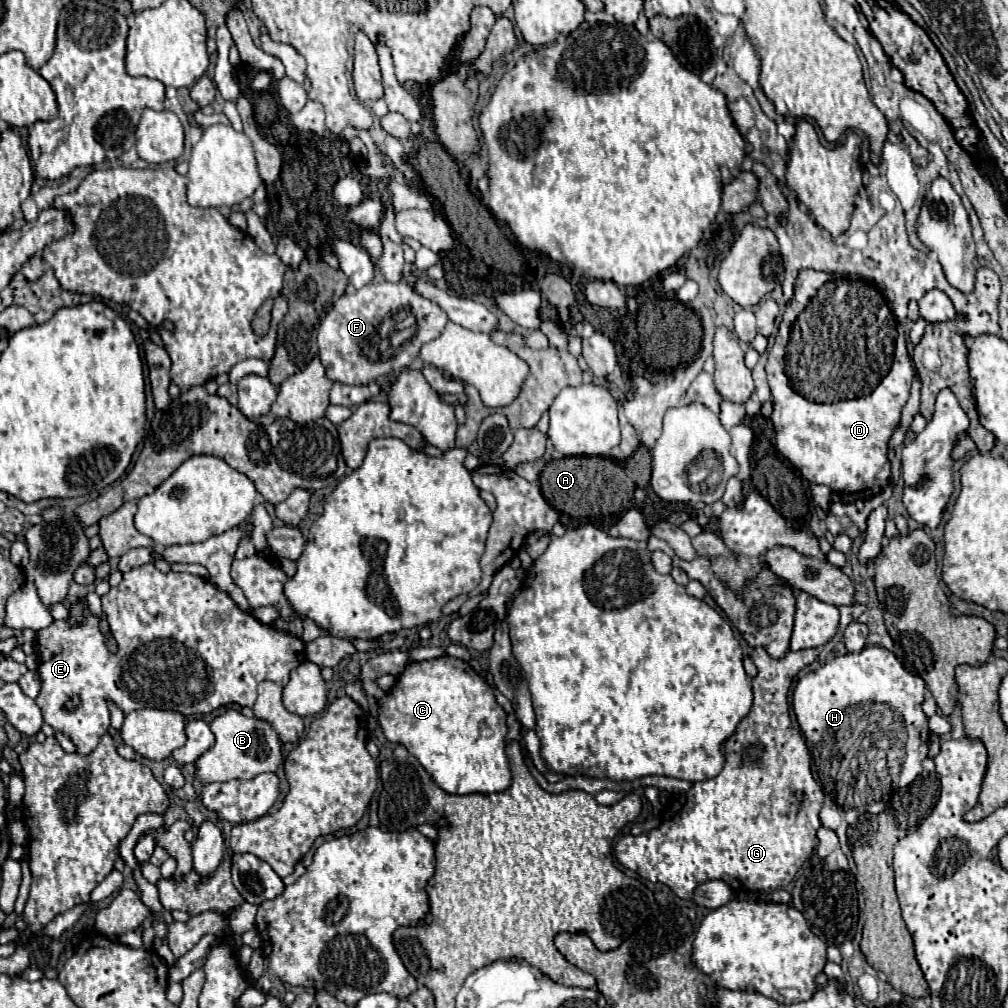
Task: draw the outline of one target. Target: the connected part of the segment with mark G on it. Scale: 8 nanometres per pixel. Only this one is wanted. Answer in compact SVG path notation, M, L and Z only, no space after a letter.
M756 647L750 655L750 659L754 661L756 669L758 669L758 675L752 679L752 689L754 689L754 703L752 703L752 709L750 713L738 723L736 731L724 741L722 749L724 749L724 769L720 771L718 777L712 777L712 779L706 779L706 781L698 781L698 783L692 783L692 787L684 793L684 801L682 801L682 807L680 811L664 821L660 827L648 831L648 833L642 833L642 835L626 835L622 837L616 845L614 845L614 857L626 867L626 869L632 869L636 871L640 877L644 879L650 879L652 883L664 883L668 885L680 899L692 899L694 895L694 889L706 881L714 881L714 879L720 879L724 883L730 885L730 889L734 893L748 893L748 891L774 891L774 889L780 889L784 885L788 885L796 871L802 867L802 863L810 857L810 853L814 851L818 839L816 839L816 831L820 827L820 819L818 819L818 813L824 805L824 793L822 793L822 787L814 781L812 773L810 773L810 753L808 753L808 747L804 743L804 737L800 735L798 729L792 727L792 721L790 721L790 713L788 713L788 691L790 691L790 685L792 685L792 679L798 675L798 671L802 667L806 667L808 663L812 663L816 657L818 657L818 649L806 649L806 651L798 651L798 653L792 653L788 651L784 657L780 659L772 659L762 647Z

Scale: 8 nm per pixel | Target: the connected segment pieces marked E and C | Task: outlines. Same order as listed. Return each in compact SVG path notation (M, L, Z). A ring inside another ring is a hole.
M146 563L124 573L122 583L112 587L102 597L102 609L106 613L112 637L118 643L116 655L108 653L98 629L98 619L92 619L88 611L84 625L70 627L68 621L54 621L36 635L38 675L42 681L36 705L40 707L48 725L70 735L78 747L78 753L90 753L98 739L108 731L108 701L114 701L124 713L140 707L152 707L178 711L184 717L206 715L226 705L252 707L260 681L270 679L284 687L290 671L306 657L304 641L300 637L260 623L254 615L242 611L228 593L218 589L218 585L190 573L182 573L176 583L176 577L168 577L168 573L158 571L154 563ZM72 695L80 695L80 709L72 713L62 711L64 703Z
M442 655L438 659L406 665L394 687L378 699L378 723L384 737L390 743L404 745L446 793L498 793L510 787L508 757L504 751L506 713L496 703L486 681L462 659Z

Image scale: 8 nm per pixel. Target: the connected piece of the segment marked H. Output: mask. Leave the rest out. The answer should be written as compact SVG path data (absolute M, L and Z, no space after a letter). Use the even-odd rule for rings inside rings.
M868 645L864 647L860 653L848 653L844 657L836 657L828 663L824 663L818 671L812 671L812 673L806 673L804 677L798 679L796 687L794 687L794 695L792 695L792 707L794 707L794 715L796 715L796 721L806 737L808 743L816 745L818 751L820 751L820 783L824 787L824 793L842 809L842 811L848 811L848 809L854 809L858 813L882 813L890 801L890 797L894 795L894 791L898 791L900 787L906 787L910 785L920 773L922 773L922 761L926 759L928 755L928 737L930 737L930 731L928 731L928 717L922 713L922 701L924 701L924 681L918 677L918 675L912 675L908 673L902 663L894 657L894 653L886 651L884 647L876 647L876 645Z

